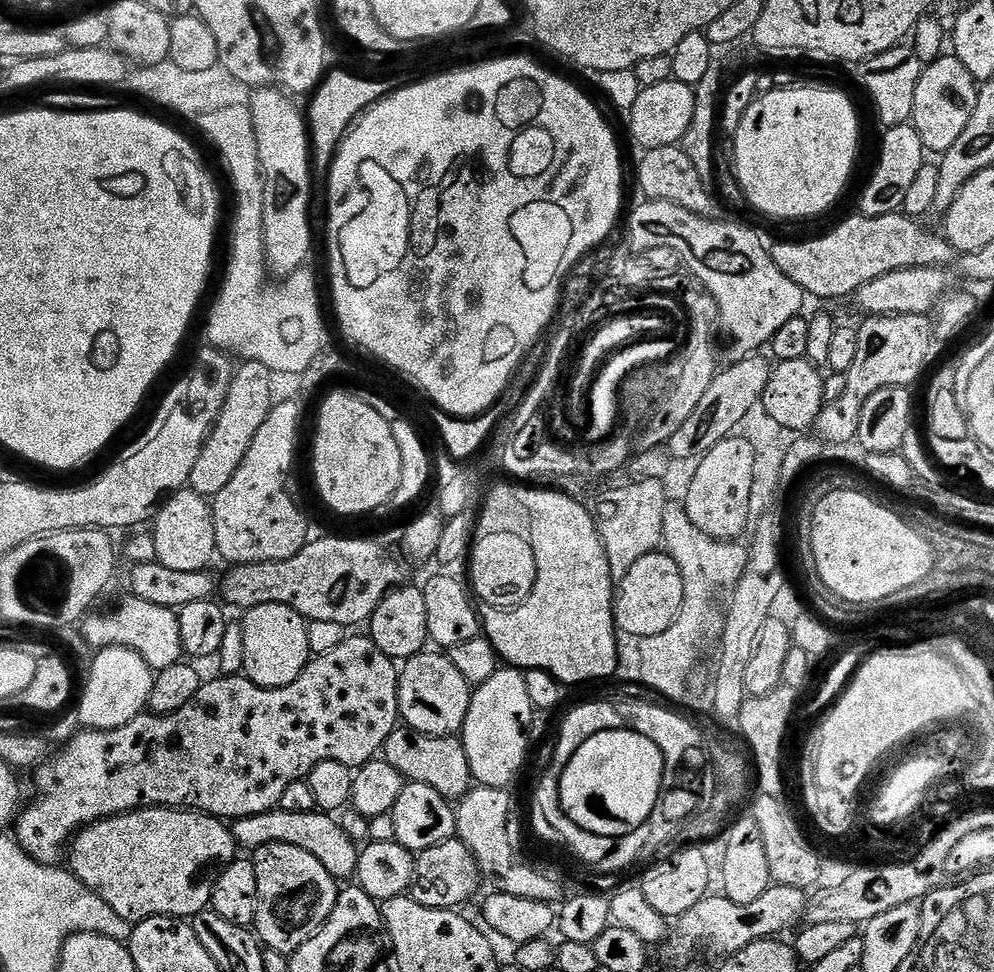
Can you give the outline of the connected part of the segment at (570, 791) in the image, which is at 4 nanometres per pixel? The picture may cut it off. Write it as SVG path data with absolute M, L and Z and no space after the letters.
M627 727L613 732L594 734L577 753L570 758L561 775L561 805L565 813L582 830L588 830L601 838L619 838L638 830L644 823L651 821L652 811L661 796L663 786L663 754L658 746L640 733Z

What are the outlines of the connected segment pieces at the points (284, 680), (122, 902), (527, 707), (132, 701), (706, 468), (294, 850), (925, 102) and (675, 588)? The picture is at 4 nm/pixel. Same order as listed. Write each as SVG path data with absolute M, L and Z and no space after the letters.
M254 606L242 617L242 639L246 641L246 662L243 675L263 688L285 688L302 674L312 651L308 637L309 621L290 606Z
M149 806L124 812L121 816L110 816L107 820L97 820L81 828L70 841L66 864L72 875L98 894L118 918L139 922L152 916L191 918L205 911L211 905L216 880L237 856L236 839L223 819L209 816L207 812Z
M497 667L496 673L473 691L462 739L472 779L477 785L485 788L509 787L508 783L519 774L528 756L528 727L532 724L532 715L534 709L521 669Z
M99 649L87 672L88 681L80 696L80 720L85 729L94 732L118 730L118 726L126 726L126 722L138 718L147 709L150 690L154 686L154 669L134 650Z
M743 434L727 436L718 446L695 461L696 469L688 480L682 507L684 513L714 540L736 542L740 535L749 531L750 492L754 479L754 449Z
M267 844L255 849L254 863L258 874L258 910L254 931L263 947L270 952L291 954L330 918L336 905L338 882L314 858L298 846Z
M944 54L925 67L918 78L918 90L914 90L916 105L910 123L918 130L918 138L922 138L929 153L942 154L958 142L962 130L970 123L970 114L974 114L977 91L978 81L954 54Z
M663 550L646 554L618 582L614 592L614 615L616 627L621 633L635 638L662 634L678 618L682 610L682 574L678 570L678 562Z

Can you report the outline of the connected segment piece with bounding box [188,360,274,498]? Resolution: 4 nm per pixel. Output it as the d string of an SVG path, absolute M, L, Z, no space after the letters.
M245 360L233 371L226 402L208 433L208 439L204 441L202 454L198 454L198 462L194 462L194 470L188 479L195 492L214 498L230 483L230 478L234 478L242 466L242 458L246 458L246 450L250 450L250 442L254 442L254 434L258 434L272 409L272 380L274 373L262 366L262 362Z

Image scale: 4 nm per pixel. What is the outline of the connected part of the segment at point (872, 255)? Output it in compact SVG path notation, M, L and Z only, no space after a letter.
M903 211L885 216L855 215L817 240L771 245L770 251L778 270L782 270L790 282L798 282L798 286L802 286L809 297L836 300L839 296L851 297L864 284L890 274L891 271L916 267L947 268L952 264L954 249L943 235L936 233L935 236L927 232L920 225L923 223L905 216Z

